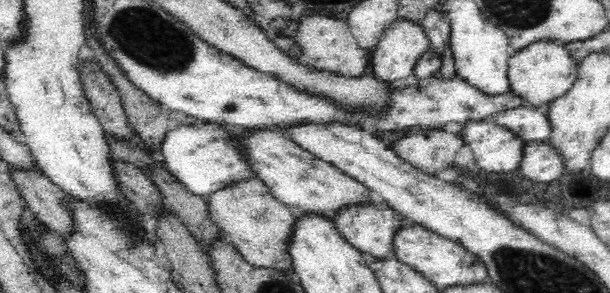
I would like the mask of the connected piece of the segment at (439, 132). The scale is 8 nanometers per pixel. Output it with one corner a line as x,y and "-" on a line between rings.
435,128
426,129
423,133
408,132
395,142
393,150
403,161
434,176
452,167
458,150
464,146
462,132
450,133
446,129

